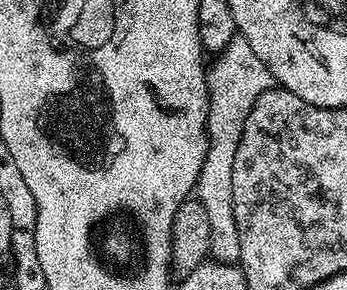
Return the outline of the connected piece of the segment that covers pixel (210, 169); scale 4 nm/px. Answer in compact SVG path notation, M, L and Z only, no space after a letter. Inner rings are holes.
M239 33L211 60L207 68L208 77L208 148L206 161L198 173L198 181L194 197L206 209L206 217L210 220L210 255L217 263L240 262L240 238L238 225L234 221L234 201L232 186L234 185L234 153L238 153L240 138L246 125L246 117L250 109L254 109L254 101L262 93L266 93L274 85L270 69L262 65L258 53L250 49L250 41L246 41Z

